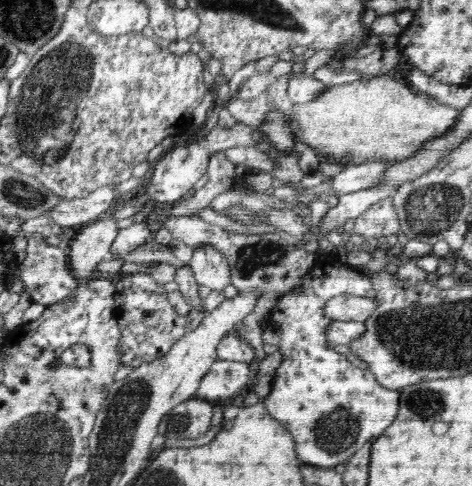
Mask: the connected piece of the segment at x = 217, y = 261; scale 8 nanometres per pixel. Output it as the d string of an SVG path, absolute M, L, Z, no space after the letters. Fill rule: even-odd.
M214 245L194 247L189 265L194 271L198 286L223 291L231 282L228 259L218 249L214 249Z

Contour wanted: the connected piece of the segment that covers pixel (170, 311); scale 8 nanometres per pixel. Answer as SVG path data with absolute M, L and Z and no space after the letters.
M148 274L122 275L114 284L116 287L114 313L117 318L121 338L117 344L119 366L133 366L152 362L164 356L177 340L187 332L198 328L206 315L206 310L191 308L186 316L181 316L169 304L163 287Z

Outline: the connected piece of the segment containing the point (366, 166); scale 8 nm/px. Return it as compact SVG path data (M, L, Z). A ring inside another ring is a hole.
M369 161L363 164L350 164L332 178L331 186L339 197L346 193L356 192L377 185L386 167L392 161Z

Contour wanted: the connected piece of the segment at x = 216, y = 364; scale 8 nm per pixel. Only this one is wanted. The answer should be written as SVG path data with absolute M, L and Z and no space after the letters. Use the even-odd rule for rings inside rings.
M216 359L199 382L196 397L218 401L246 392L252 380L254 364Z

